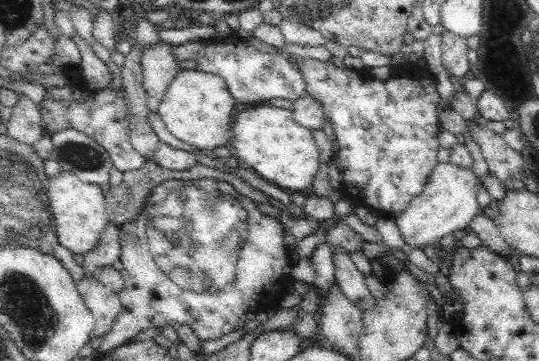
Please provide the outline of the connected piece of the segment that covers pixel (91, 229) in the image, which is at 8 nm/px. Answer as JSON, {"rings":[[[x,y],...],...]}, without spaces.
{"rings":[[[62,170],[57,176],[51,177],[47,196],[61,246],[69,249],[73,255],[85,255],[94,249],[109,223],[106,197],[101,188],[97,184],[81,181],[74,173]]]}

